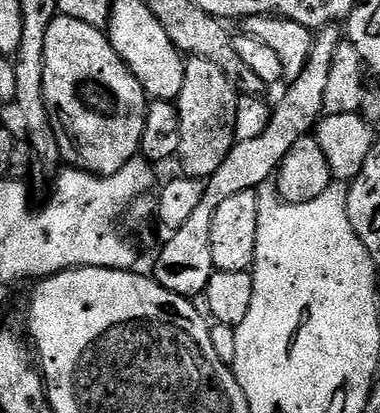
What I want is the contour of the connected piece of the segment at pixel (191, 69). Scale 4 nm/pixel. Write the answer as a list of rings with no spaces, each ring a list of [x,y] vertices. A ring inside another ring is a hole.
[[[189,57],[185,61],[183,91],[175,102],[181,117],[181,142],[177,157],[181,161],[180,172],[187,177],[207,179],[233,149],[235,144],[234,125],[239,94],[227,75],[211,59]]]

